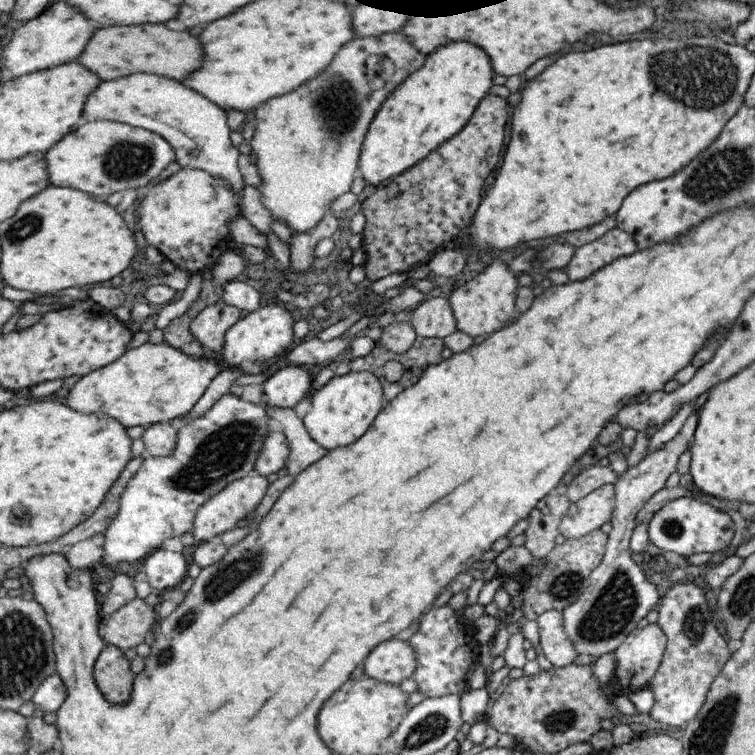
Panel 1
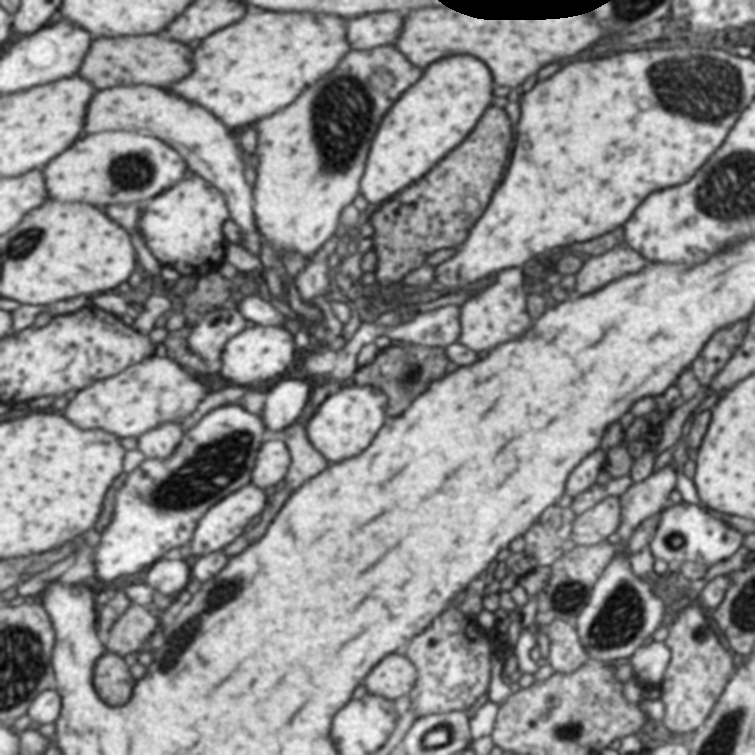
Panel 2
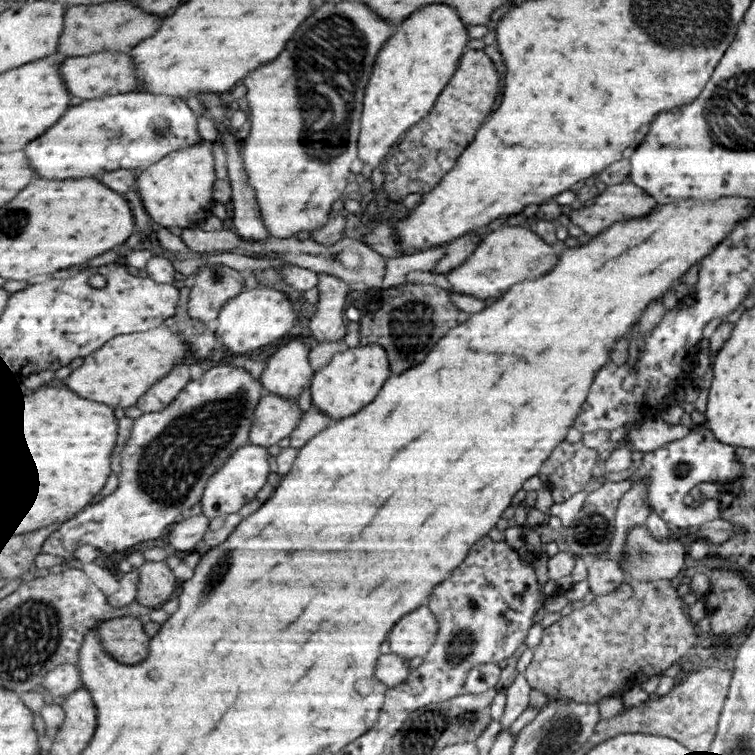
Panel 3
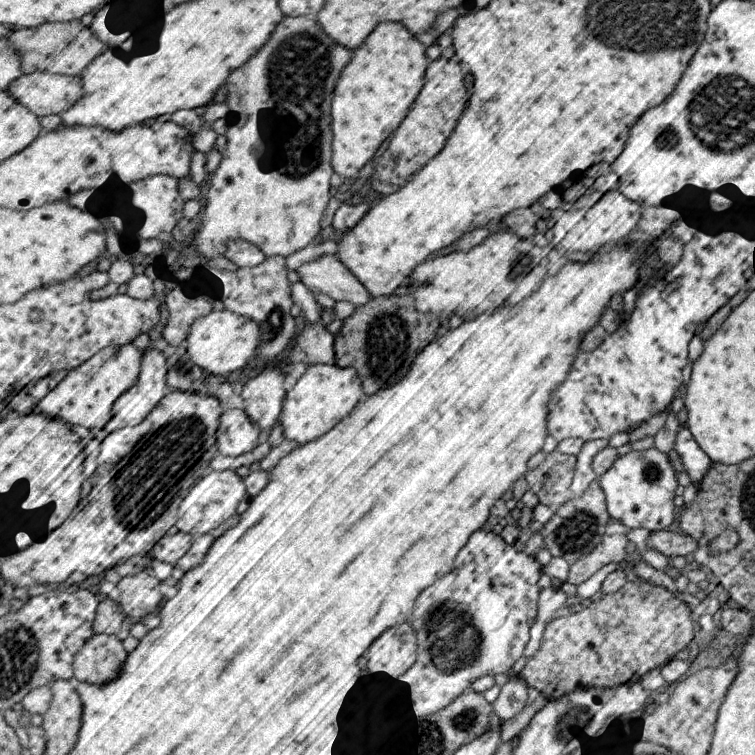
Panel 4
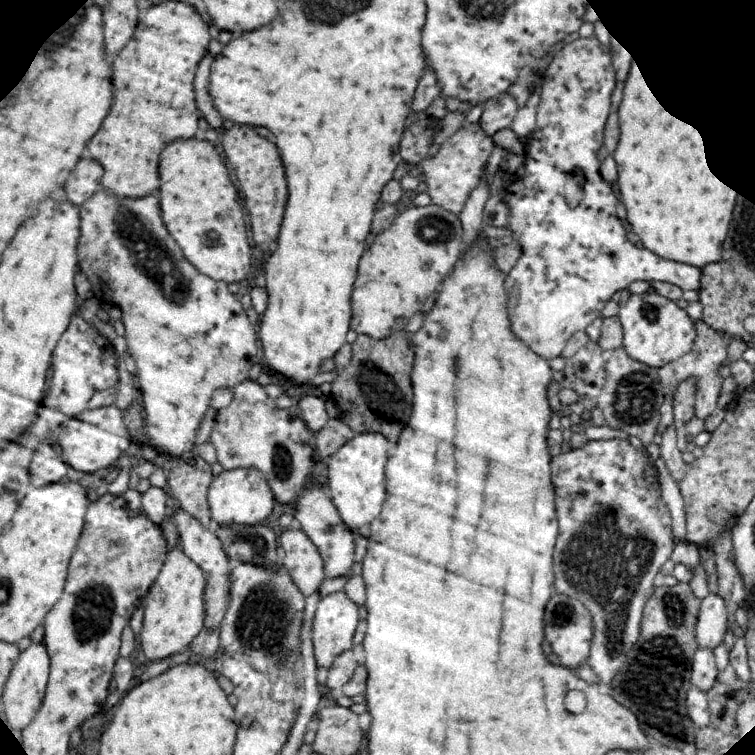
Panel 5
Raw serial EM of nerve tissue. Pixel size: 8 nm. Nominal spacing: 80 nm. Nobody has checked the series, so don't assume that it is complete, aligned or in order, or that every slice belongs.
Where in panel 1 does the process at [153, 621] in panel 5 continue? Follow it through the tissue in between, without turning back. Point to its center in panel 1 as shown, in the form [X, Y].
[151, 384]

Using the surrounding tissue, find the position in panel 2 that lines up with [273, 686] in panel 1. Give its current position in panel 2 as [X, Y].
[277, 696]

